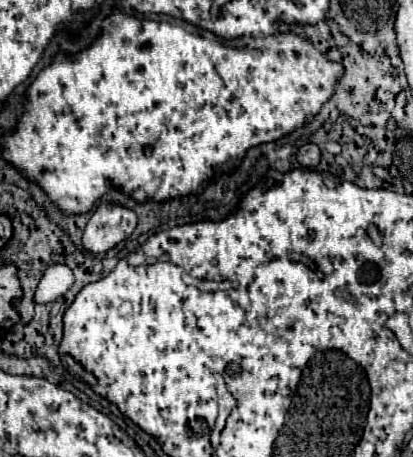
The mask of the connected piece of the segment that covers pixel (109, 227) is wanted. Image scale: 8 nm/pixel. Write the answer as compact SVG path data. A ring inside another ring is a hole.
M120 204L98 206L86 224L82 244L88 252L100 254L128 238L136 228L136 212Z

